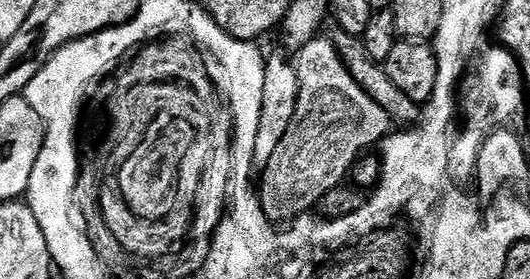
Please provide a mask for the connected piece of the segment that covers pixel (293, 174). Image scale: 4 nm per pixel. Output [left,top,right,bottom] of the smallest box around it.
[260,37,391,223]

